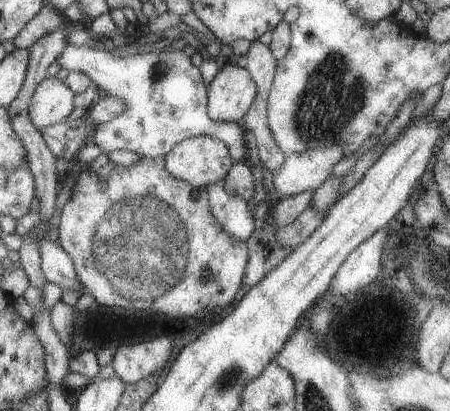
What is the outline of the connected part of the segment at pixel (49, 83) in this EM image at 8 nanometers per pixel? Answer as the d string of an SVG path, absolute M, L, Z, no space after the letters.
M48 76L38 87L31 105L31 116L39 129L66 122L76 109L76 92L66 81Z

